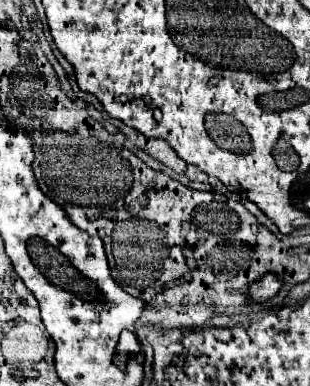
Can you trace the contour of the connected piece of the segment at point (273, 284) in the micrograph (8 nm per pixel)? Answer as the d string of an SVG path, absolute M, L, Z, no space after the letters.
M267 274L261 282L257 282L257 284L251 286L249 294L251 294L255 300L261 300L261 302L263 302L263 300L275 296L275 294L279 292L279 288L281 288L281 280L279 280L275 274Z

